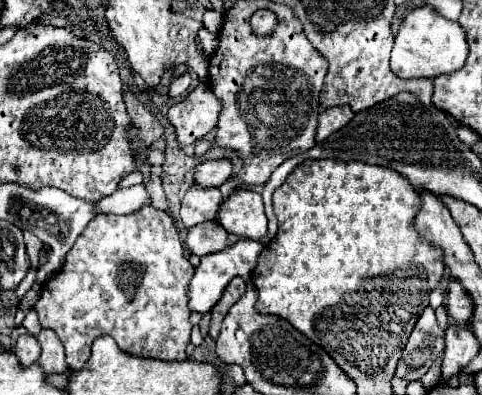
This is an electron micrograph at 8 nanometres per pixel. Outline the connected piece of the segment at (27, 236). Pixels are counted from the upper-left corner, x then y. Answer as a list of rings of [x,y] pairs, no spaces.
[[[24,231],[24,241],[26,241],[28,257],[30,257],[30,271],[18,287],[28,287],[28,279],[36,279],[36,275],[38,275],[38,255],[40,255],[40,249],[42,249],[42,241],[36,235],[32,235],[30,231]]]

